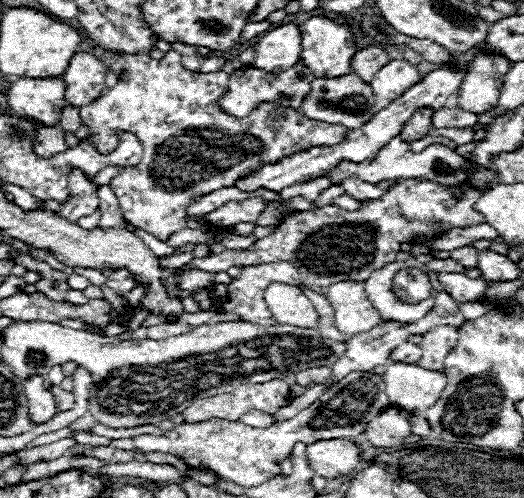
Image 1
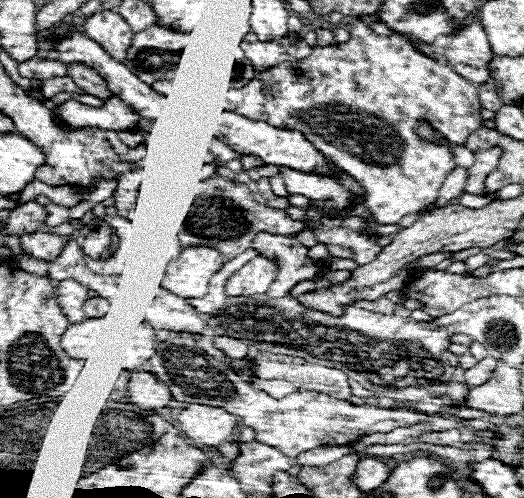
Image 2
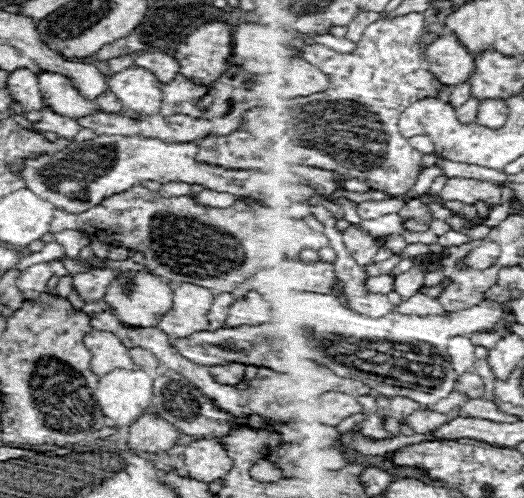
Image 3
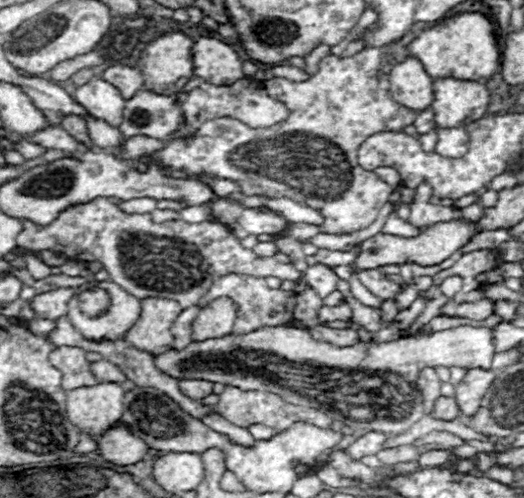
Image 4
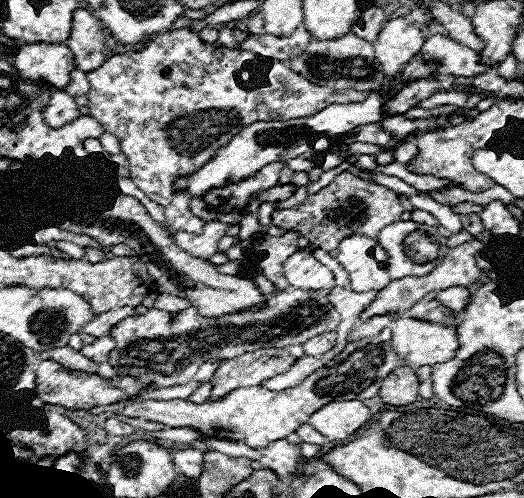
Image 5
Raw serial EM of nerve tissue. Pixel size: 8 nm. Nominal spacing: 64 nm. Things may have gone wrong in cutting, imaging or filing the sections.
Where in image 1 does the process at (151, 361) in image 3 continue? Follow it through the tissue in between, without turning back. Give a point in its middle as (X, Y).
(407, 353)

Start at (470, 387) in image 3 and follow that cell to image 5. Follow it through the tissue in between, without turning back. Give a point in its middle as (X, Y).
(74, 360)

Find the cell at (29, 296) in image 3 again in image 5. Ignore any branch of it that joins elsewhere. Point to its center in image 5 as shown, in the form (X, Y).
(494, 217)

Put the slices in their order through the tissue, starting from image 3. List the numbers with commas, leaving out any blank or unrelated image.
3, 4, 1, 2, 5

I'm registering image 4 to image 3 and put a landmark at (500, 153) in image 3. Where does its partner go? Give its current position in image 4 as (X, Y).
(464, 182)

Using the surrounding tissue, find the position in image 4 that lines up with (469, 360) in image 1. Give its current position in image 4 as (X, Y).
(38, 378)

